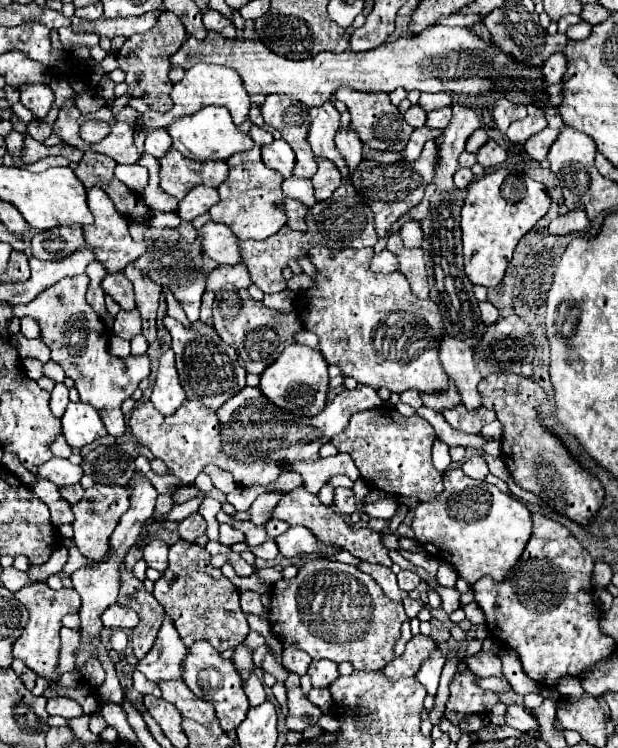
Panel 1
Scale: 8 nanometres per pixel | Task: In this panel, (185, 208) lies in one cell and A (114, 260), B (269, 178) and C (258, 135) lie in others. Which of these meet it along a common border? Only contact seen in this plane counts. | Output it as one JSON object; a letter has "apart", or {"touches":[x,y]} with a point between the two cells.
{"A":"apart","B":{"touches":[218,200]},"C":"apart"}

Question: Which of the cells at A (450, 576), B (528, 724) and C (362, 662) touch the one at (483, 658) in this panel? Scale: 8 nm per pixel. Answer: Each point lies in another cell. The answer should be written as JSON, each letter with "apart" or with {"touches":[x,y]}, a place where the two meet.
{"A":"apart","B":"apart","C":"apart"}

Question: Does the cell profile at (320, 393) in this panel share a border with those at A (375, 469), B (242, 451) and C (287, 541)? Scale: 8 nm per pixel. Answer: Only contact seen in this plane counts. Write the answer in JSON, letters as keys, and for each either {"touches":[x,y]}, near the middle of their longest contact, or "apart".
{"A":"apart","B":{"touches":[287,411]},"C":"apart"}

